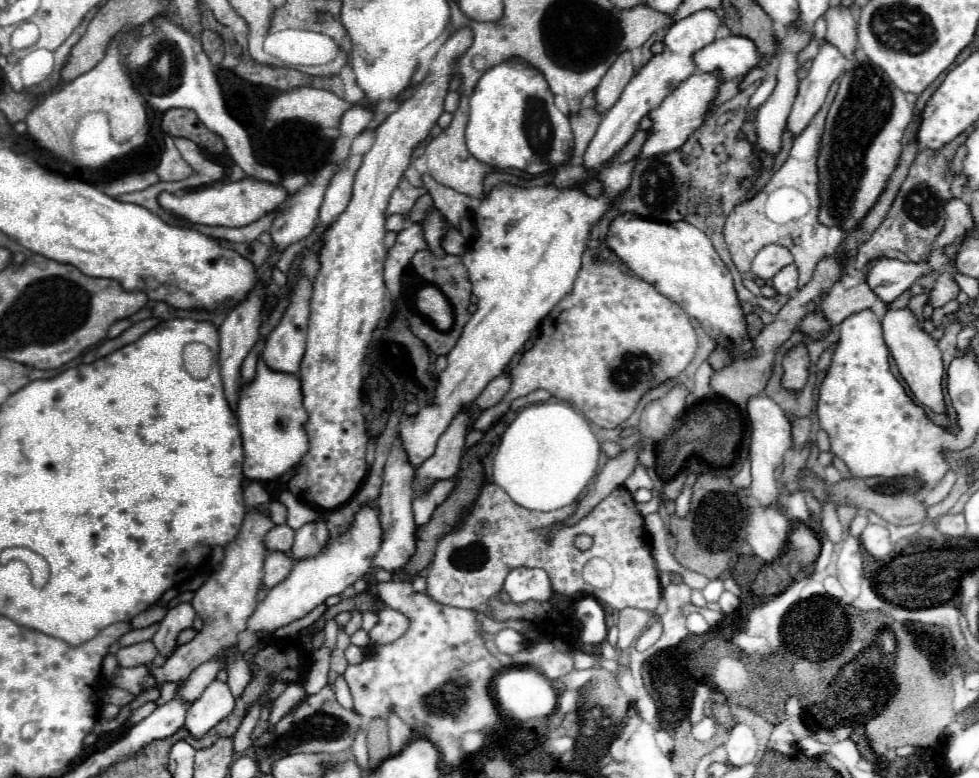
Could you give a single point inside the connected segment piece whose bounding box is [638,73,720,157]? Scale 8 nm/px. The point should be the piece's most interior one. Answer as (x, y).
(682, 112)

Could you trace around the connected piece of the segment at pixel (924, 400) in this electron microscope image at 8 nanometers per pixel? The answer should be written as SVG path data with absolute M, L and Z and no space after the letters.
M904 307L904 309L888 309L882 317L882 331L884 331L884 341L890 349L890 355L894 357L902 377L910 385L916 401L924 407L932 407L936 413L944 411L944 397L942 397L942 375L944 375L944 365L942 365L942 353L936 345L936 341L926 333L920 325L916 315Z

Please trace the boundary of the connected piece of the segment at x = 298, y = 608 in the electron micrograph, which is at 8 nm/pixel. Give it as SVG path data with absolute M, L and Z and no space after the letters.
M366 507L366 511L358 511L354 517L352 529L346 535L340 535L336 541L328 543L320 555L314 559L302 559L294 563L290 575L272 587L266 595L266 599L258 605L254 615L250 617L248 629L242 631L238 637L240 645L238 651L250 649L258 641L258 633L262 631L276 631L278 627L284 627L306 613L310 613L316 605L324 603L326 597L332 595L342 595L342 591L350 585L354 585L358 579L364 579L370 571L370 555L378 551L378 539L380 539L380 527L378 527L378 511L374 507Z

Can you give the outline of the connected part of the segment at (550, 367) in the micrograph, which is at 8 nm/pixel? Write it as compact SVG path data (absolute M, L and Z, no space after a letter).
M586 249L582 255L582 267L574 281L572 291L550 311L540 323L540 335L530 351L524 351L520 363L510 371L512 387L504 399L486 409L476 421L476 431L488 431L496 419L500 419L516 397L524 397L536 389L546 389L554 397L572 403L592 423L614 429L624 423L636 409L638 399L658 383L678 377L696 353L696 331L690 317L682 307L660 295L650 283L634 279L608 257L610 251Z

